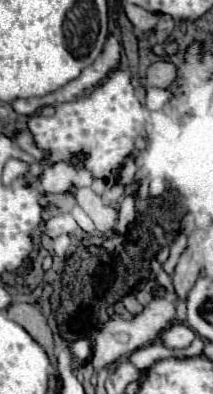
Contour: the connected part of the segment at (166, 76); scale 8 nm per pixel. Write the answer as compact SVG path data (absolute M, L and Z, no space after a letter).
M155 62L149 66L147 72L147 86L159 86L159 88L169 88L171 82L175 80L175 66L169 62Z

